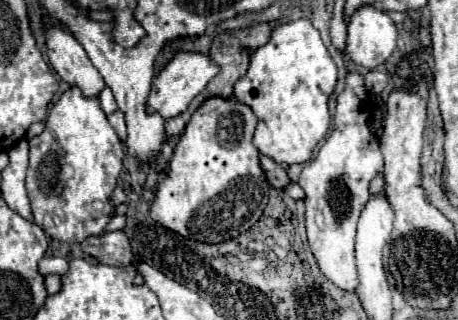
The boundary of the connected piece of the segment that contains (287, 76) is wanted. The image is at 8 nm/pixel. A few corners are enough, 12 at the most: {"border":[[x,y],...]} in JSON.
{"border":[[303,18],[273,28],[235,84],[255,148],[311,158],[337,68]]}

